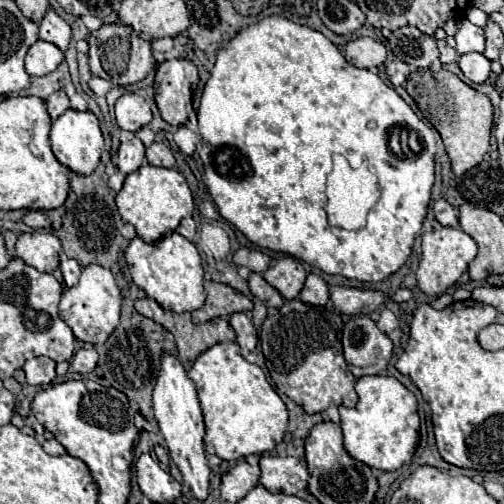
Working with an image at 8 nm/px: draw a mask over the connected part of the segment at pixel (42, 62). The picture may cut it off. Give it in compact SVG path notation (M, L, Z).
M37 40L25 56L25 70L31 76L45 76L53 72L61 60L63 60L63 52L55 44Z

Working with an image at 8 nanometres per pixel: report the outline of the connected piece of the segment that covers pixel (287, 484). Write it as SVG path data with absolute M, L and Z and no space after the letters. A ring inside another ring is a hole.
M263 456L261 462L261 478L259 482L269 492L283 492L283 494L297 494L307 488L309 472L305 464L297 458L281 458L281 456Z

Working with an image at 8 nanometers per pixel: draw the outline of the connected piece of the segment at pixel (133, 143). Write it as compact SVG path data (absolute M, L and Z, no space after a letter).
M137 136L133 140L121 142L117 150L117 168L121 170L121 174L127 176L135 172L143 162L145 162L145 146Z

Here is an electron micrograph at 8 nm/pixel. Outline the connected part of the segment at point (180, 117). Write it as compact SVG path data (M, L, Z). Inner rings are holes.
M167 60L157 68L155 102L165 122L171 126L183 126L187 122L197 82L199 74L191 60Z

